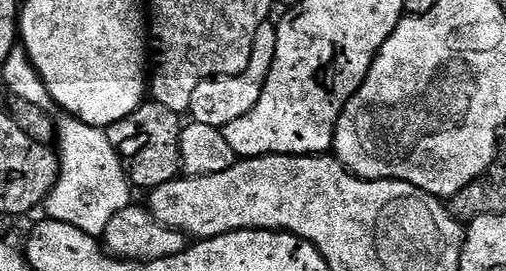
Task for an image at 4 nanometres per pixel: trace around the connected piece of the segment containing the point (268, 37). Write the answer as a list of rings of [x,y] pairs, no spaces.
[[[266,20],[256,31],[256,39],[252,47],[252,59],[243,73],[231,77],[210,77],[196,91],[192,91],[192,103],[188,113],[196,123],[204,123],[208,127],[223,129],[228,123],[240,119],[240,115],[248,115],[252,107],[260,99],[264,91],[264,83],[268,79],[268,71],[272,71],[272,59],[276,59],[277,24],[273,20]]]

